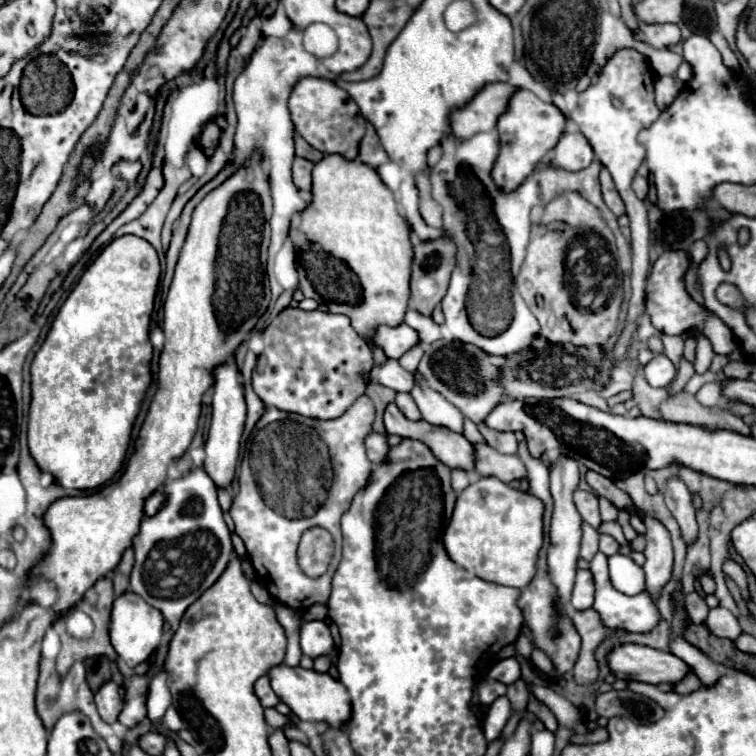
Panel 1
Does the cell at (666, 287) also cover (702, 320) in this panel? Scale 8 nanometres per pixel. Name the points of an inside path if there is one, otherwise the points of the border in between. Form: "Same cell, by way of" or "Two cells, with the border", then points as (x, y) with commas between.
Same cell, by way of (677, 307)

